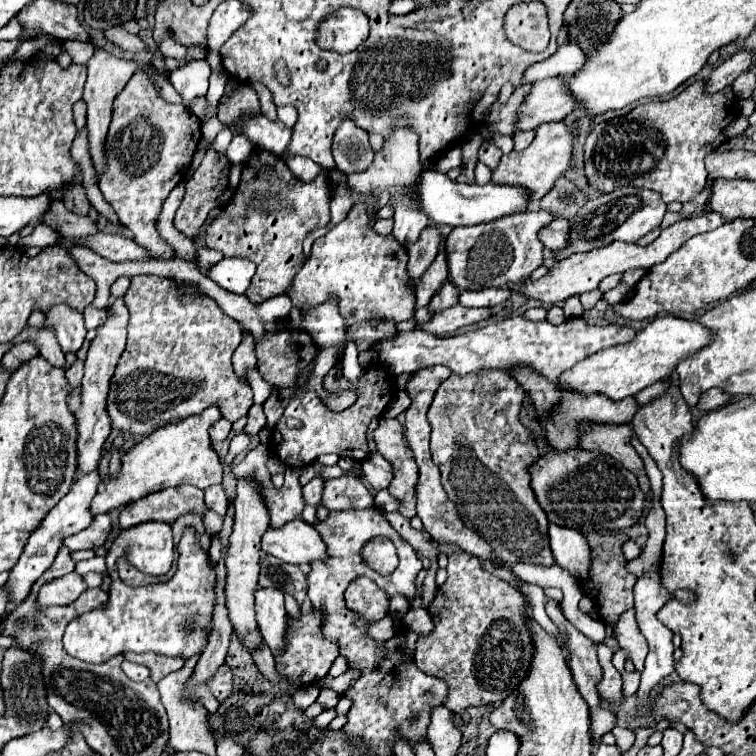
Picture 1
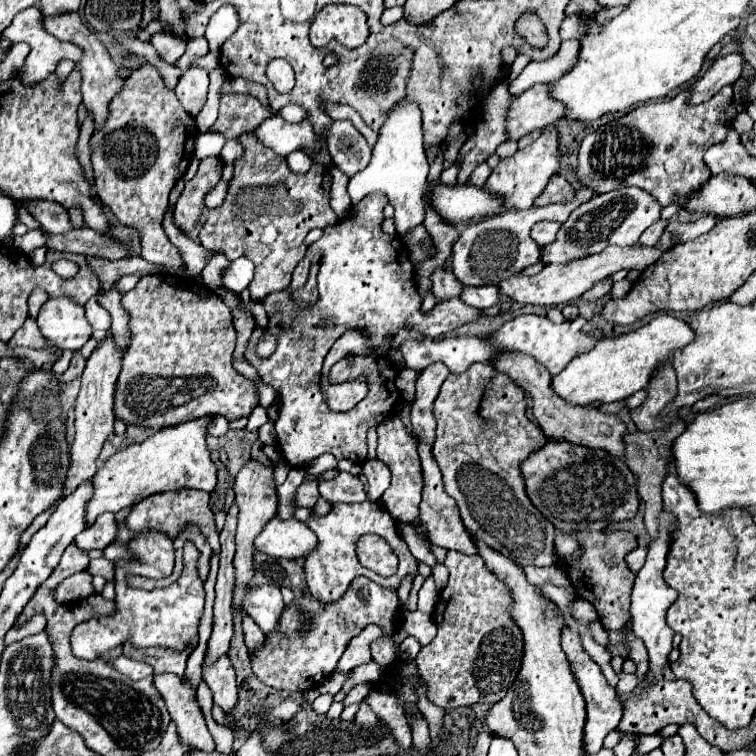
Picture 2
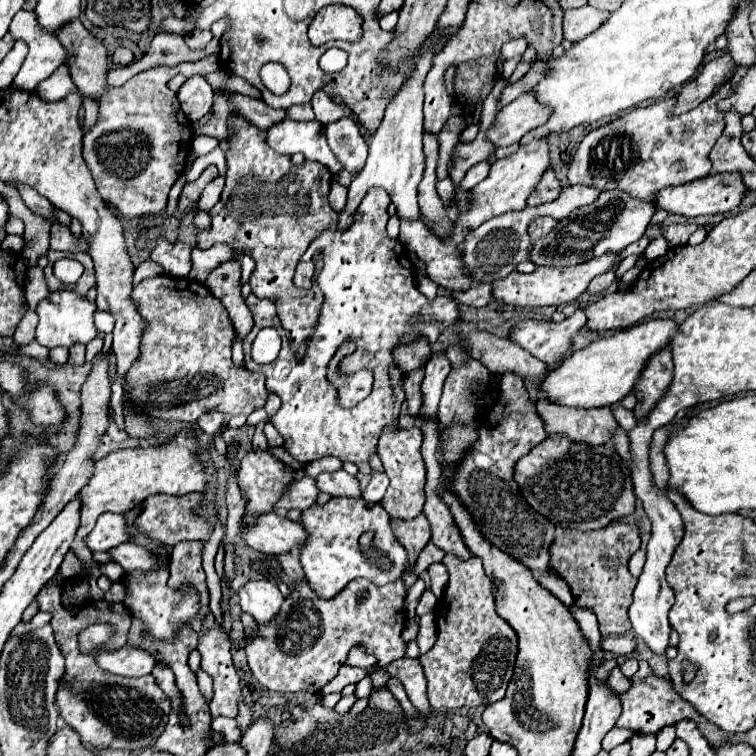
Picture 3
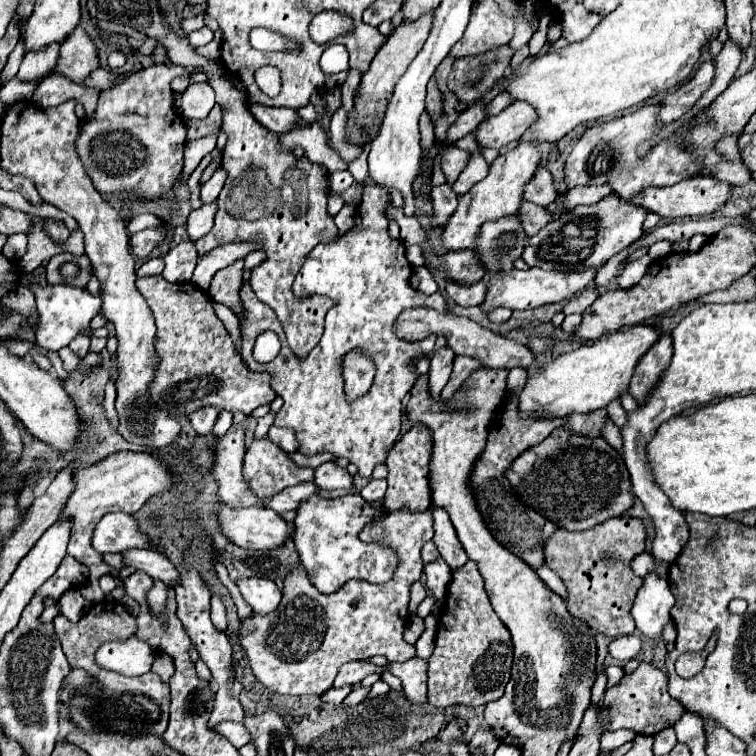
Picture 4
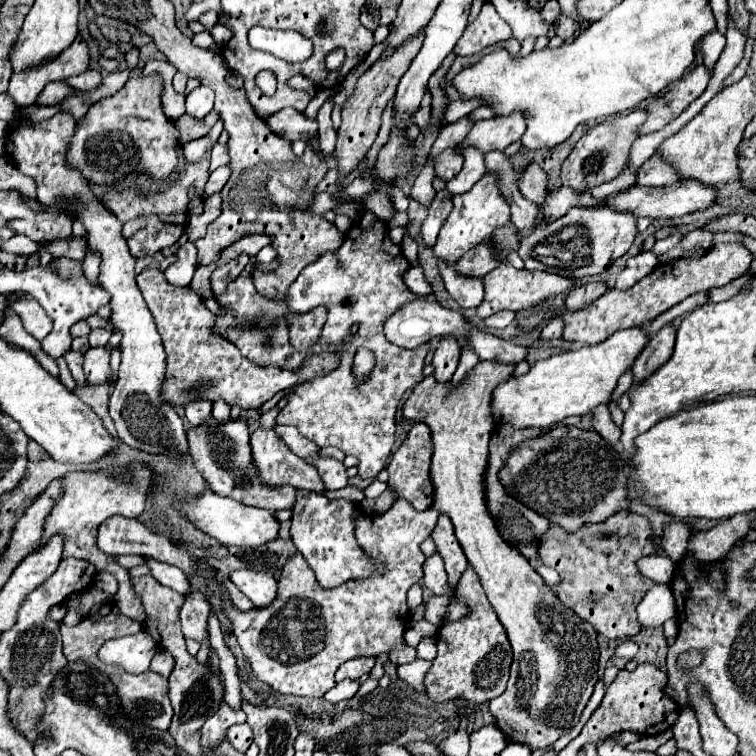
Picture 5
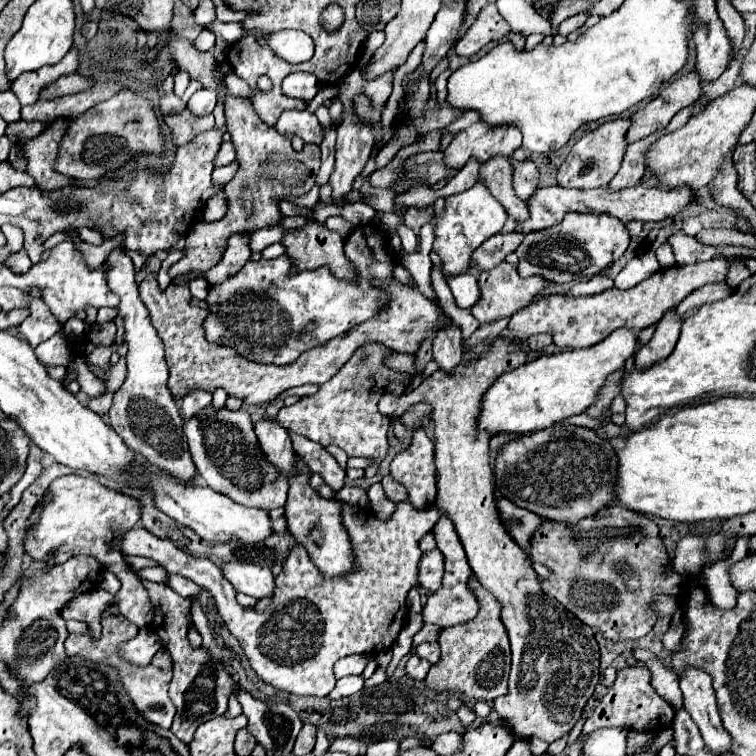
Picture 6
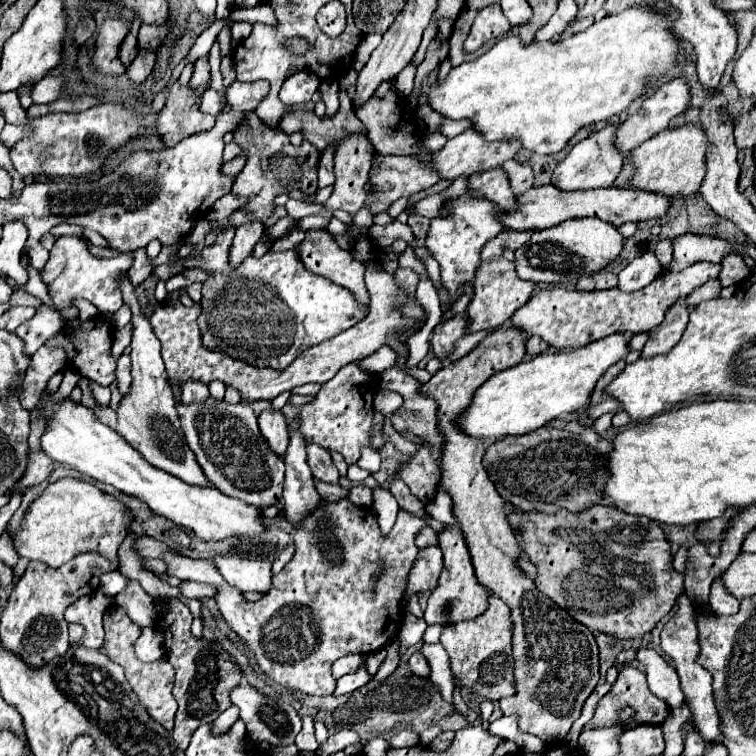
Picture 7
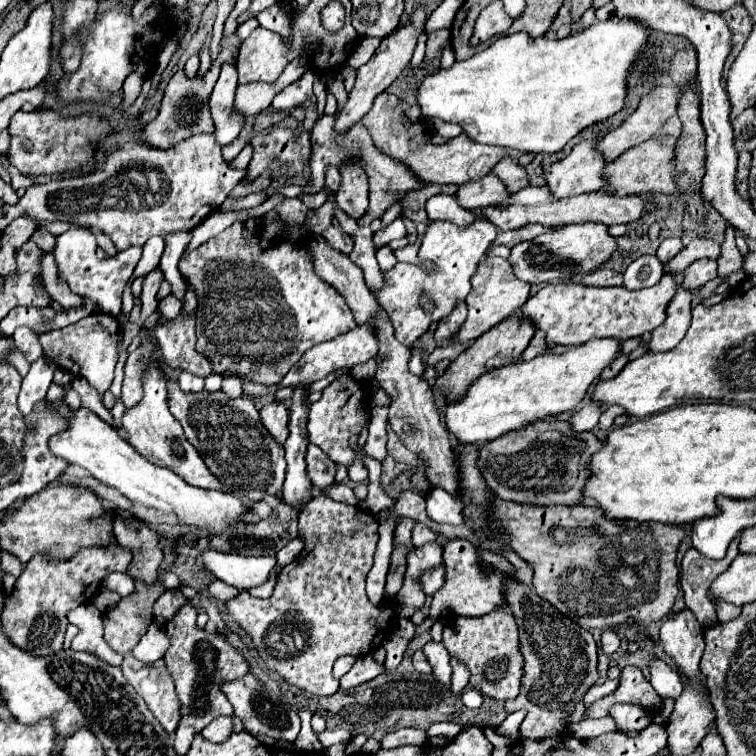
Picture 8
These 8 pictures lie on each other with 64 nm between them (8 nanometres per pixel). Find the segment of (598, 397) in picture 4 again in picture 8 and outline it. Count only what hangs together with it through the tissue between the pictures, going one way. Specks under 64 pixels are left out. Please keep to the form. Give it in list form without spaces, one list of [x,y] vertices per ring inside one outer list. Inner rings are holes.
[[[600,338],[574,346],[562,354],[546,352],[528,362],[520,360],[490,370],[468,388],[466,396],[458,404],[442,410],[448,432],[458,440],[458,444],[484,444],[504,436],[506,432],[518,432],[546,416],[568,412],[582,402],[592,382],[616,356],[620,356],[620,340]]]

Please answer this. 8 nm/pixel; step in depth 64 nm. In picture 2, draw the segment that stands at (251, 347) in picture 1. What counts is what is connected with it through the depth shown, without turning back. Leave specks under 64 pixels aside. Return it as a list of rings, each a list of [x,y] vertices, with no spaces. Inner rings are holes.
[[[234,312],[234,328],[238,332],[238,342],[236,342],[234,358],[236,360],[246,360],[248,340],[250,340],[254,328],[256,328],[256,322],[250,320],[250,316],[246,316],[246,312]]]

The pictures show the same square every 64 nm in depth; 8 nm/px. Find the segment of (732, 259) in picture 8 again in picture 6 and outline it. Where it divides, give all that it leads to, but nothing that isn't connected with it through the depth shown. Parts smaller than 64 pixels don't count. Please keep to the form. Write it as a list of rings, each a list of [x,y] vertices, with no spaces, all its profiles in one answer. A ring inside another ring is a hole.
[[[734,264],[734,266],[730,266],[730,272],[728,272],[728,278],[726,278],[726,282],[732,286],[732,288],[736,288],[744,278],[748,278],[750,276],[750,270],[746,268],[746,266],[740,266],[740,264]]]

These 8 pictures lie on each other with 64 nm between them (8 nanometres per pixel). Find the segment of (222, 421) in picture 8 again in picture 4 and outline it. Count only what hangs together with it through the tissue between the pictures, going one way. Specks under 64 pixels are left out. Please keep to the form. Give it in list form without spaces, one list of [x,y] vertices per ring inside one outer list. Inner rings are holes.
[[[230,428],[220,442],[212,440],[216,446],[216,466],[214,466],[214,478],[220,484],[220,498],[230,508],[246,508],[252,504],[262,504],[254,494],[250,492],[248,484],[242,478],[242,456],[246,452],[244,448],[244,432],[242,428]],[[300,482],[296,486],[290,486],[290,488],[284,488],[280,492],[280,496],[272,498],[272,500],[266,500],[264,506],[276,510],[278,514],[286,512],[286,510],[296,510],[304,500],[308,500],[310,496],[314,496],[318,490],[316,490],[316,484],[314,482]]]

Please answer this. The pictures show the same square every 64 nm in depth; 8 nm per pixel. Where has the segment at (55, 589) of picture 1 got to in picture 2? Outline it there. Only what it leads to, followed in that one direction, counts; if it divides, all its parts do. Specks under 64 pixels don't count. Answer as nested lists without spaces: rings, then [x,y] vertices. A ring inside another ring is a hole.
[[[78,572],[78,574],[68,576],[54,590],[54,600],[58,604],[74,604],[74,602],[82,600],[82,596],[88,596],[90,592],[94,592],[90,578],[92,576],[88,572]]]

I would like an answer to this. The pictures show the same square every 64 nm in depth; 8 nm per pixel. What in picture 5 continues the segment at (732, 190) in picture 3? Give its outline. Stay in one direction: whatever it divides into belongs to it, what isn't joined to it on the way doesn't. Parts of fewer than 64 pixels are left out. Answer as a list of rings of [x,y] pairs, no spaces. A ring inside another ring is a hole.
[[[678,180],[676,184],[664,186],[664,188],[630,188],[626,192],[616,194],[614,198],[606,198],[604,204],[610,204],[612,208],[618,208],[622,212],[634,212],[638,218],[642,216],[680,218],[680,216],[710,208],[716,202],[716,196],[718,196],[718,190],[712,184],[702,184],[698,180]]]

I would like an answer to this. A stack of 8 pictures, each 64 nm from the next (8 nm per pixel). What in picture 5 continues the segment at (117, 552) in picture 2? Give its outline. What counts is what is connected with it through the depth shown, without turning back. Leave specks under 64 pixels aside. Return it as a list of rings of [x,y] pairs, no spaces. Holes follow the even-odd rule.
[[[142,556],[142,560],[144,560],[144,566],[150,568],[152,576],[162,586],[168,586],[168,588],[172,588],[172,590],[176,590],[180,594],[186,594],[186,588],[190,586],[190,582],[188,582],[186,574],[180,568],[176,568],[172,564],[164,564],[164,562],[160,562],[156,558],[150,558],[150,556]]]

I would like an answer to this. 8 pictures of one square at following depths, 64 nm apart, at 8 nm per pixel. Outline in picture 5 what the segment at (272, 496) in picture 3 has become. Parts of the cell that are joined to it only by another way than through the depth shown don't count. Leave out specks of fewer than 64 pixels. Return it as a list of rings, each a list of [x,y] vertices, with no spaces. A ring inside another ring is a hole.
[[[258,428],[250,438],[250,446],[252,446],[252,464],[258,470],[258,476],[260,476],[262,484],[266,484],[270,488],[292,484],[292,486],[300,486],[304,490],[314,490],[318,494],[324,492],[324,484],[322,484],[316,468],[310,466],[306,460],[294,456],[286,448],[286,444],[282,444],[282,440],[278,440],[278,436],[274,436],[274,430]]]

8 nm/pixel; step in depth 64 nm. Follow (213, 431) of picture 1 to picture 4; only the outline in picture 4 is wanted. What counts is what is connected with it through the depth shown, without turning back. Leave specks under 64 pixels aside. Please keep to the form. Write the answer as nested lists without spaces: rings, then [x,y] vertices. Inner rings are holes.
[[[202,408],[194,412],[194,416],[190,416],[190,422],[198,434],[210,434],[218,420],[218,414],[220,412],[216,408]]]

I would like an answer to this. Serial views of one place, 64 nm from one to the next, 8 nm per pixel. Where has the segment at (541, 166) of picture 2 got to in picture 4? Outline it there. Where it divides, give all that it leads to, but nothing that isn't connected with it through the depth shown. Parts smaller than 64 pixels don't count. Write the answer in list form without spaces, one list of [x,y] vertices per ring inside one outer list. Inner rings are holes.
[[[520,142],[518,148],[510,150],[504,156],[498,156],[494,160],[494,164],[490,166],[488,176],[484,180],[480,180],[478,184],[474,184],[470,188],[470,192],[466,192],[464,196],[458,198],[458,208],[450,216],[450,220],[442,232],[444,248],[446,250],[472,248],[474,236],[478,234],[478,228],[482,226],[482,222],[498,220],[506,214],[516,214],[520,210],[520,204],[522,204],[524,188],[534,178],[538,166],[540,166],[540,160],[542,160],[542,154],[538,150],[538,144],[530,144],[530,142]]]

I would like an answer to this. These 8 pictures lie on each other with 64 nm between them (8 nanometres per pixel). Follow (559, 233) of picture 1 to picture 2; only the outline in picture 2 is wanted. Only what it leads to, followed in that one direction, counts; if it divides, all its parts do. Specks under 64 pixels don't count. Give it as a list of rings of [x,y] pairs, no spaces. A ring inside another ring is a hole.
[[[542,222],[532,228],[532,236],[544,248],[556,240],[556,234],[560,228],[562,228],[562,222]]]

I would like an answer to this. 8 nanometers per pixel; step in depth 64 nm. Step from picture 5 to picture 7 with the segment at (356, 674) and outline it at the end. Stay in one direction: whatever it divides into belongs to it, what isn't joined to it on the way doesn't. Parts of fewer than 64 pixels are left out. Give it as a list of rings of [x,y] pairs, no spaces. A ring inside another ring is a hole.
[[[360,654],[344,656],[344,658],[340,658],[340,660],[334,662],[332,674],[334,674],[336,678],[340,678],[340,676],[344,676],[344,674],[352,674],[352,672],[356,672],[356,670],[362,666],[363,661],[364,658],[360,656]]]

